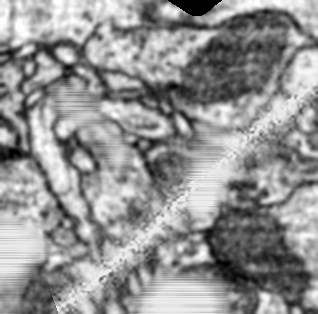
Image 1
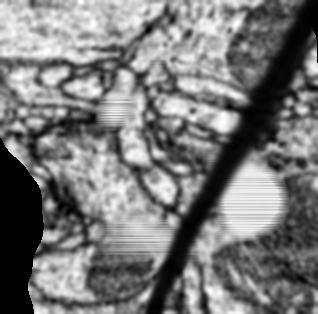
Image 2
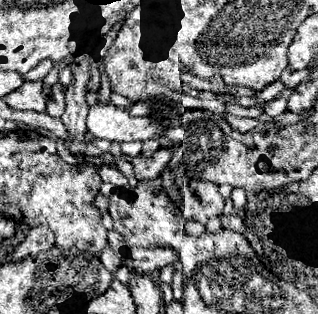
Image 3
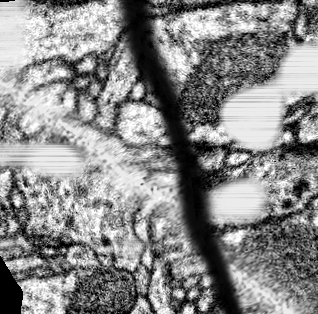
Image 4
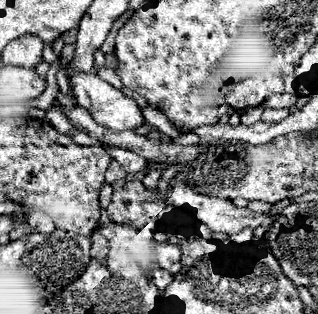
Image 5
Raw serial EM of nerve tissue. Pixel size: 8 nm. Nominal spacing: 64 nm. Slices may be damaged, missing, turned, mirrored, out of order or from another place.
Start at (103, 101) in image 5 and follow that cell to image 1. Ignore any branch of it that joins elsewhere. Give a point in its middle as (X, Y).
(152, 124)

